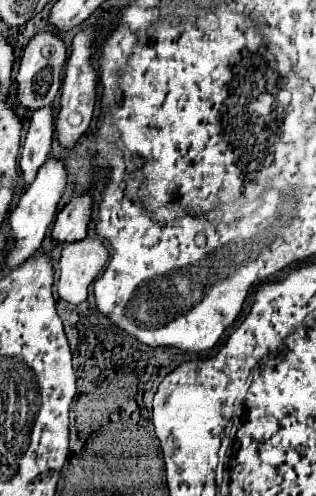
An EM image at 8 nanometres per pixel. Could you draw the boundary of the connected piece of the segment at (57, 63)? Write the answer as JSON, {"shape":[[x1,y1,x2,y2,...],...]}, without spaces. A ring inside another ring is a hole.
{"shape":[[41,31,33,35,33,39,23,51,19,73,17,73,17,89,19,89,17,101,29,109,39,109,43,105,53,103,61,87,61,73,63,73,65,61,67,61,67,49,63,39,55,31]]}

